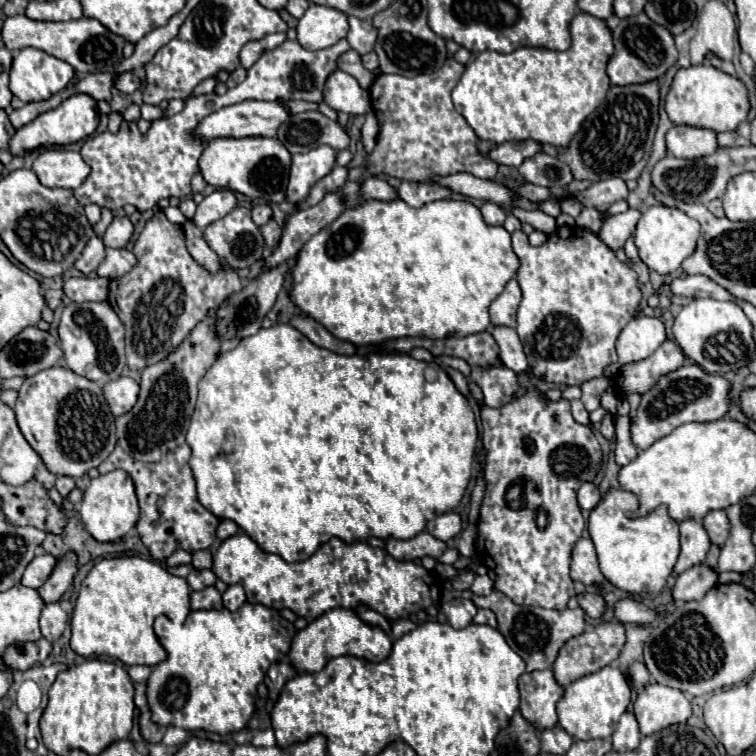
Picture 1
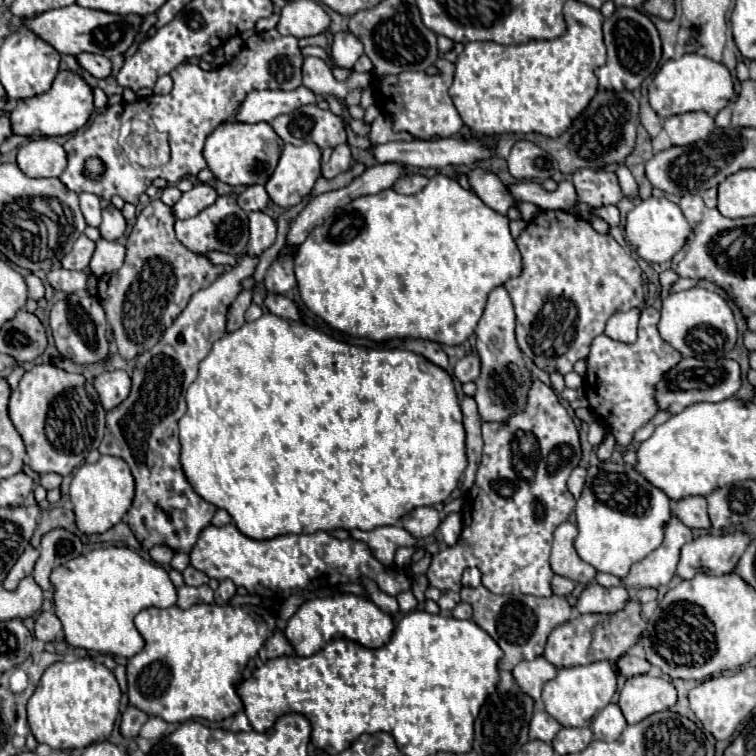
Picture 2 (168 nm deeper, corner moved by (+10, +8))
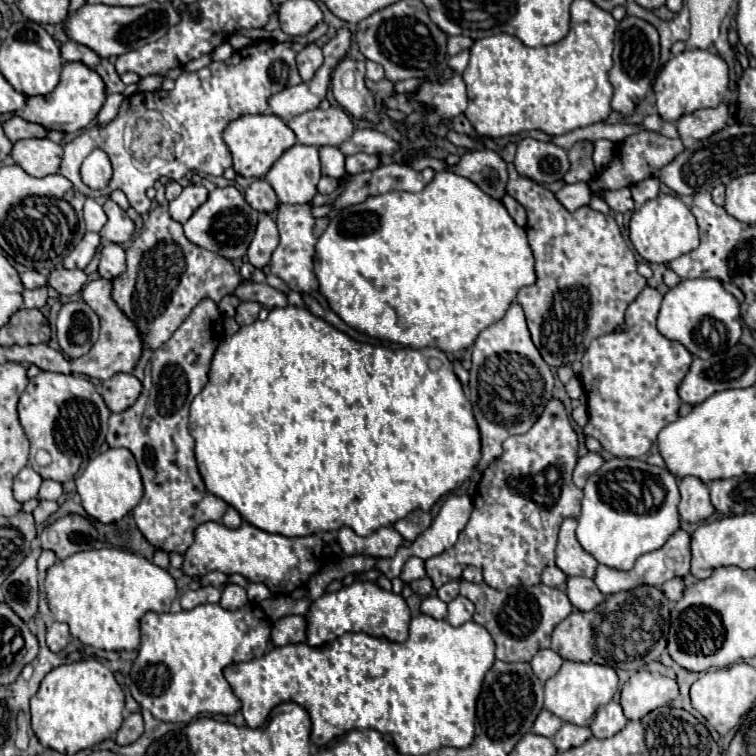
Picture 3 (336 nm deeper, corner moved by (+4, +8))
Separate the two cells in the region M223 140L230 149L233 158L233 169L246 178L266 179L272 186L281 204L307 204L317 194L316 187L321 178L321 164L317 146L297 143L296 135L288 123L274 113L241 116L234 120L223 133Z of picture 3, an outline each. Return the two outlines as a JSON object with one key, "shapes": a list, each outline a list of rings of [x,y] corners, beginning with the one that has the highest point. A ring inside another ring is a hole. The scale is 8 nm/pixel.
{"shapes":[[[[274,113],[241,116],[234,120],[223,133],[223,140],[230,149],[233,158],[233,169],[240,176],[260,179],[273,166],[274,162],[297,144],[296,135],[288,123]]],[[[294,144],[263,176],[281,204],[307,204],[317,194],[321,164],[317,146]]]]}

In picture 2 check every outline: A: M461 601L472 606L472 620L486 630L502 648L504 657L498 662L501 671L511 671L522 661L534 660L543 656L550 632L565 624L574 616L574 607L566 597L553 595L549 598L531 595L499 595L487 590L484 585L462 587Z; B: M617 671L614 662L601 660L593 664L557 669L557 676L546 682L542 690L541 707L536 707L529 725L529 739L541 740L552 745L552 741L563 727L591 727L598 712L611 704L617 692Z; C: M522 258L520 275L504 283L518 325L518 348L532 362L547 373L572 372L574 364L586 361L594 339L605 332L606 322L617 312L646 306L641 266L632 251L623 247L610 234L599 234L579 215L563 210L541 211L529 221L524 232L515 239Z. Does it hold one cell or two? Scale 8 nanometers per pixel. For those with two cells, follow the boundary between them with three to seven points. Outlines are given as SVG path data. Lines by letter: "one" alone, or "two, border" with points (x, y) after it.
A: one
B: two, border (541, 707), (552, 716), (562, 727)
C: one

